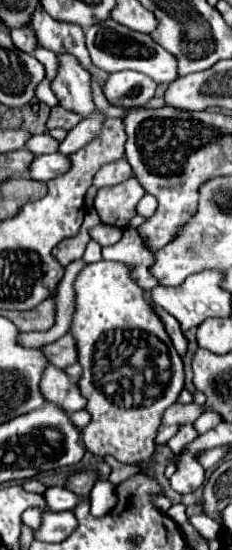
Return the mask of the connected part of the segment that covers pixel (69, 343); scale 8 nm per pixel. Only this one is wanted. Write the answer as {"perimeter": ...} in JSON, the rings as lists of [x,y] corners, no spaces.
{"perimeter":[[[66,333],[56,343],[46,345],[42,349],[42,353],[46,353],[46,359],[52,365],[56,365],[58,369],[64,369],[64,367],[76,363],[76,343],[74,343],[74,337],[70,333]]]}

